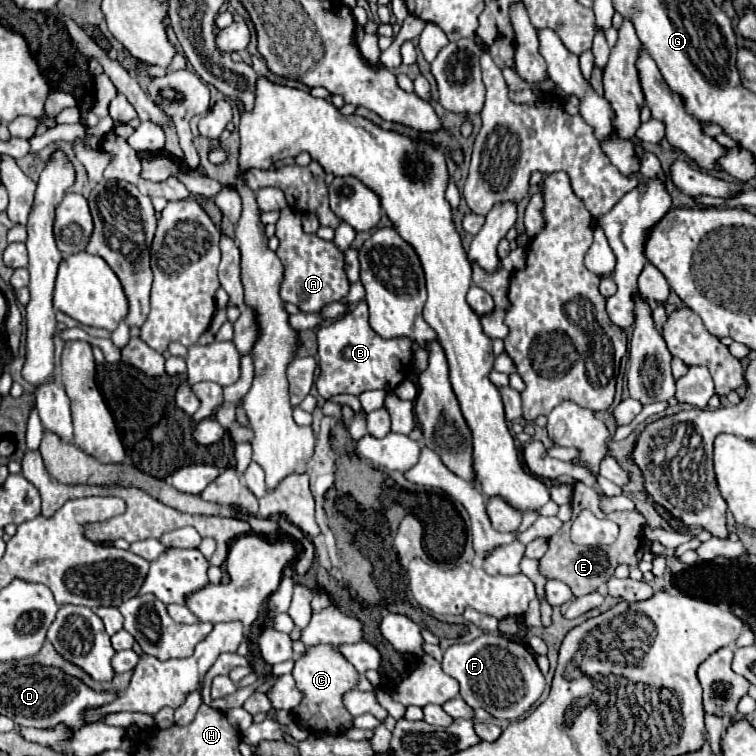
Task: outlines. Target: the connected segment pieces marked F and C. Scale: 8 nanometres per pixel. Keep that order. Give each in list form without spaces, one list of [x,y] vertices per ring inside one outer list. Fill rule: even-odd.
[[[482,634],[468,644],[452,644],[444,652],[442,670],[460,682],[460,696],[470,706],[484,708],[494,718],[520,718],[544,690],[544,676],[534,654],[518,642],[502,640],[498,634]]]
[[[314,646],[310,648],[302,658],[294,664],[294,680],[298,690],[302,692],[302,702],[292,710],[296,722],[314,734],[344,734],[348,728],[352,728],[352,714],[346,710],[342,696],[356,688],[360,674],[354,670],[338,650],[332,646]]]

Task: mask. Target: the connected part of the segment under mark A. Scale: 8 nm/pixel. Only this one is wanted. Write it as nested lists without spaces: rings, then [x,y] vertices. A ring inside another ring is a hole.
[[[292,208],[282,210],[282,216],[276,224],[276,236],[280,238],[276,252],[284,266],[284,280],[280,284],[280,298],[284,302],[296,304],[302,312],[318,312],[326,304],[338,302],[342,296],[346,296],[350,284],[346,282],[342,252],[334,246],[334,242],[326,242],[318,236],[306,236],[300,214],[296,214]]]

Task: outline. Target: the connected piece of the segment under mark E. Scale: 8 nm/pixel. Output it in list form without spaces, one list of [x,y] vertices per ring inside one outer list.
[[[610,512],[606,518],[612,518],[618,526],[620,526],[620,536],[614,544],[604,546],[602,548],[594,548],[594,546],[578,546],[570,540],[570,522],[566,522],[552,538],[550,538],[550,550],[544,554],[544,558],[540,560],[540,572],[552,580],[562,580],[570,586],[570,590],[574,592],[574,596],[584,596],[590,594],[592,590],[602,588],[614,574],[618,564],[628,564],[634,566],[636,564],[636,552],[640,548],[642,542],[642,524],[644,524],[644,516],[640,512]]]

